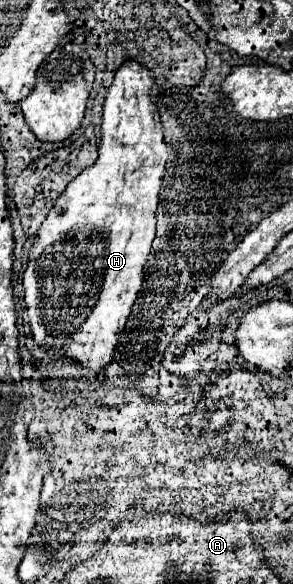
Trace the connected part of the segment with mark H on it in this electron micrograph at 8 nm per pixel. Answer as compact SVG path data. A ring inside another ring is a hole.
M125 62L117 70L105 98L99 158L71 180L57 198L53 210L35 234L35 242L29 250L29 264L23 272L25 306L35 344L61 350L67 358L93 374L101 374L115 358L115 348L145 280L143 268L155 238L155 210L167 162L167 144L163 142L163 128L155 102L157 84L153 72L137 62Z

